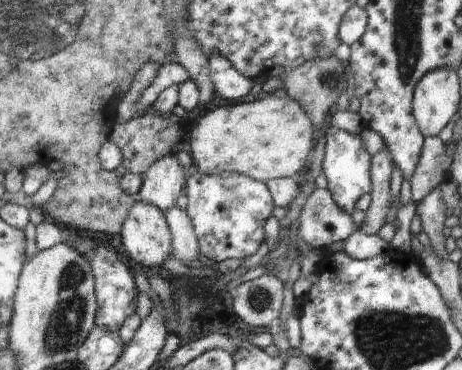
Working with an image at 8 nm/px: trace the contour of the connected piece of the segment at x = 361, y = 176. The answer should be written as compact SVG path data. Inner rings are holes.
M329 128L325 133L326 154L322 163L323 175L327 179L326 188L332 193L336 204L349 215L354 205L371 190L370 169L372 157L365 149L360 134L352 134L344 129Z

